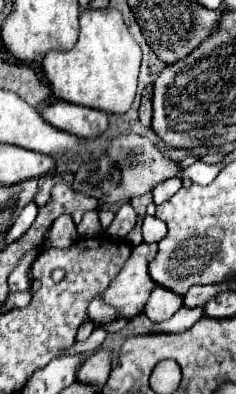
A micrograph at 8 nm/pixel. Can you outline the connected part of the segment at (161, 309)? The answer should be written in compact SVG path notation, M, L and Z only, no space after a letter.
M156 287L150 295L150 301L146 303L144 307L144 313L154 321L154 323L160 323L168 317L172 317L180 307L184 305L184 297L170 291L170 289L164 289L164 287Z

